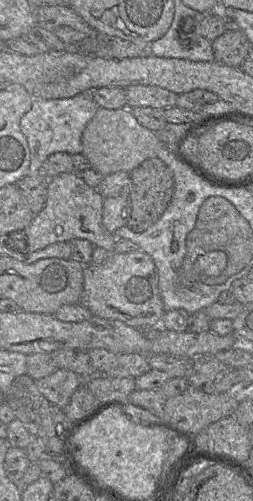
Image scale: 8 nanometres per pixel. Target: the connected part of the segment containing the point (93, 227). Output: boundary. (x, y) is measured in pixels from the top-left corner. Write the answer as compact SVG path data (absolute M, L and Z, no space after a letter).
M77 172L61 173L52 177L47 182L45 205L24 230L22 237L25 243L19 243L16 252L29 253L57 242L86 239L94 246L113 253L117 238L102 223L103 199L97 188L90 187Z

